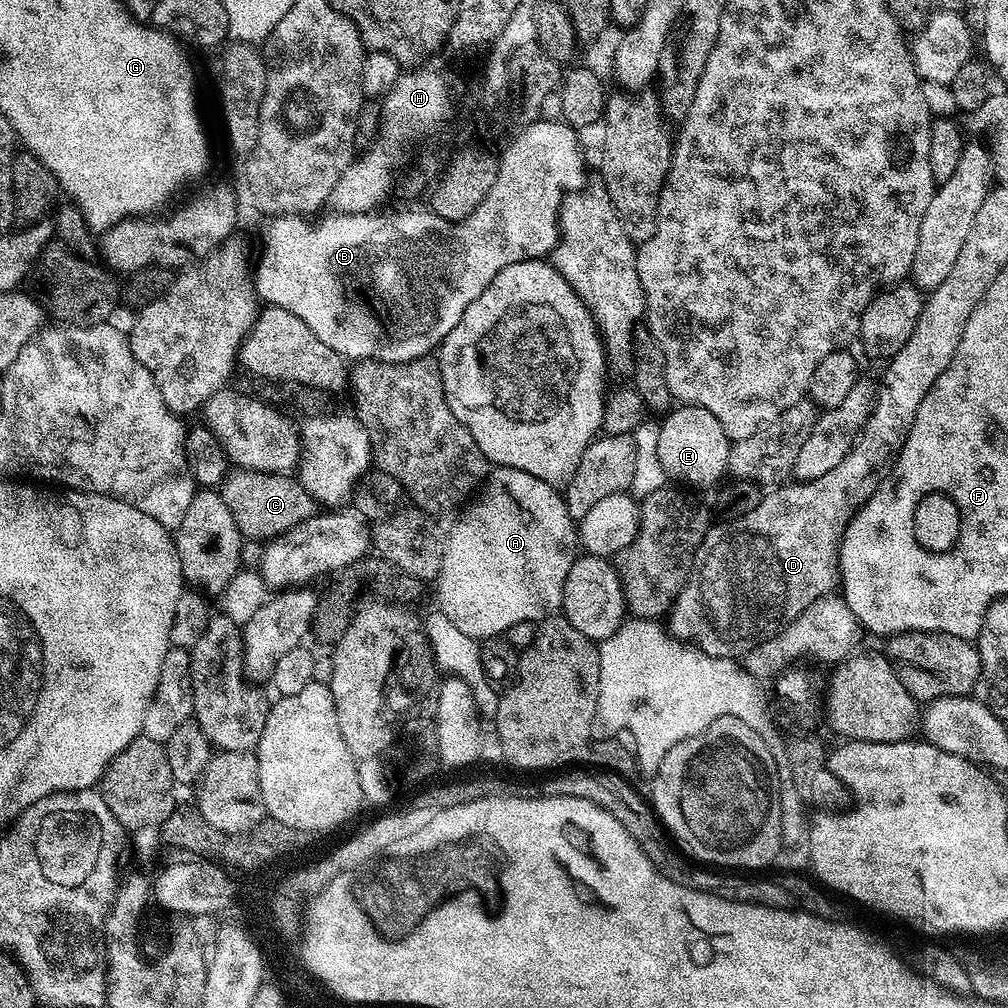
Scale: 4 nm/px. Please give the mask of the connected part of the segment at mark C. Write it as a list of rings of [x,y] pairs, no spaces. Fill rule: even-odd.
[[[229,471],[219,494],[226,506],[230,506],[230,514],[234,514],[234,522],[238,522],[240,535],[249,541],[271,542],[303,520],[309,520],[318,508],[316,501],[303,488],[299,479],[272,472]]]

